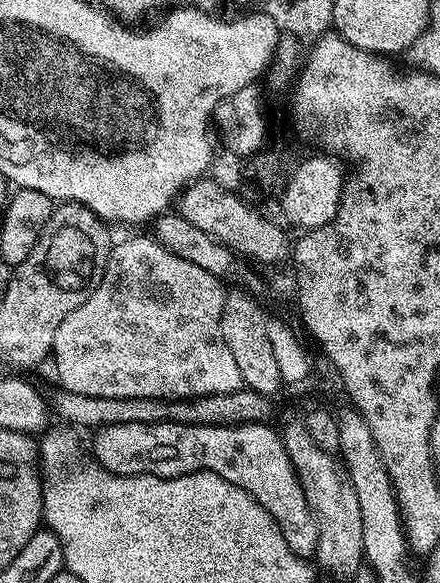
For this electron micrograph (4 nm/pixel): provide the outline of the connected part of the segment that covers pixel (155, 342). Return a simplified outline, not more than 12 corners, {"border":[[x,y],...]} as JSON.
{"border":[[120,239],[55,332],[60,389],[242,389],[218,275]]}

